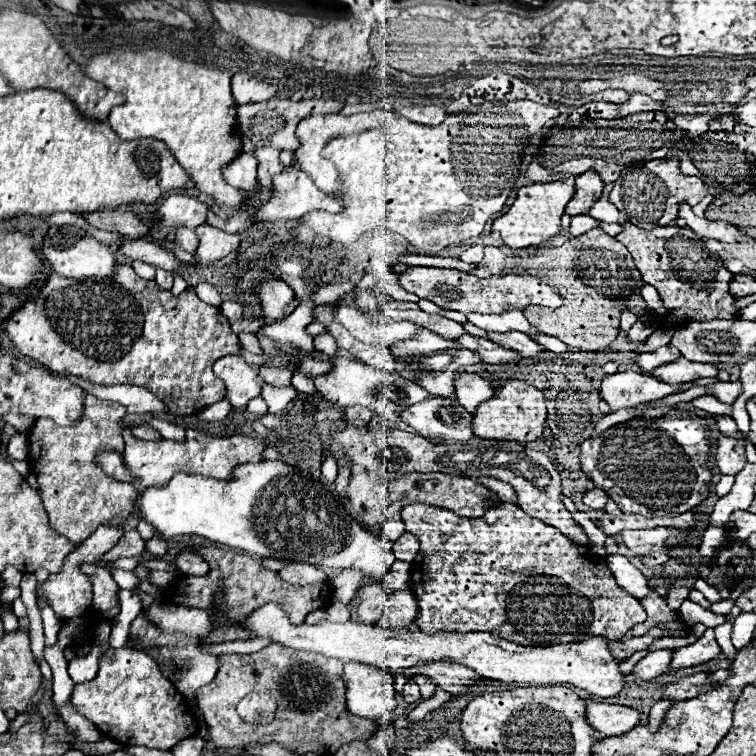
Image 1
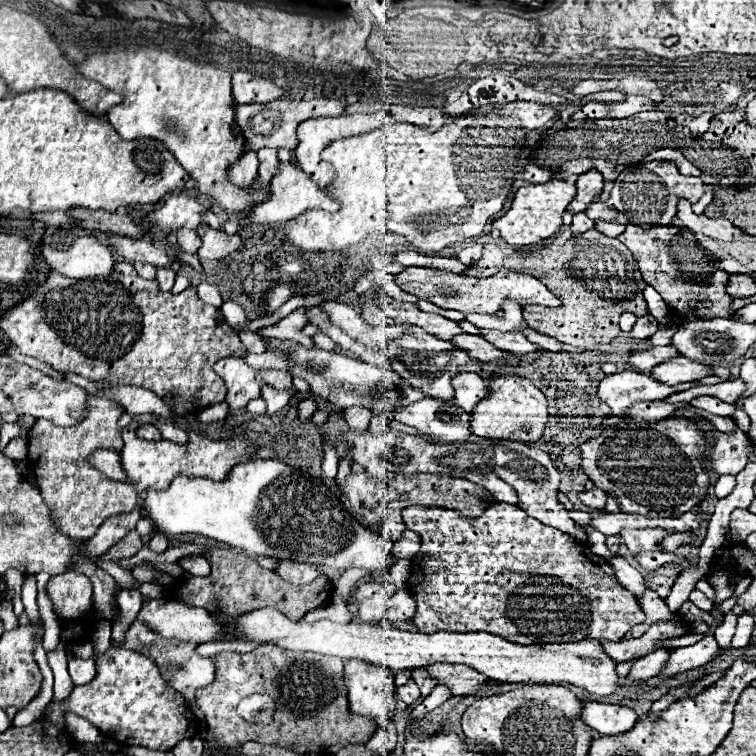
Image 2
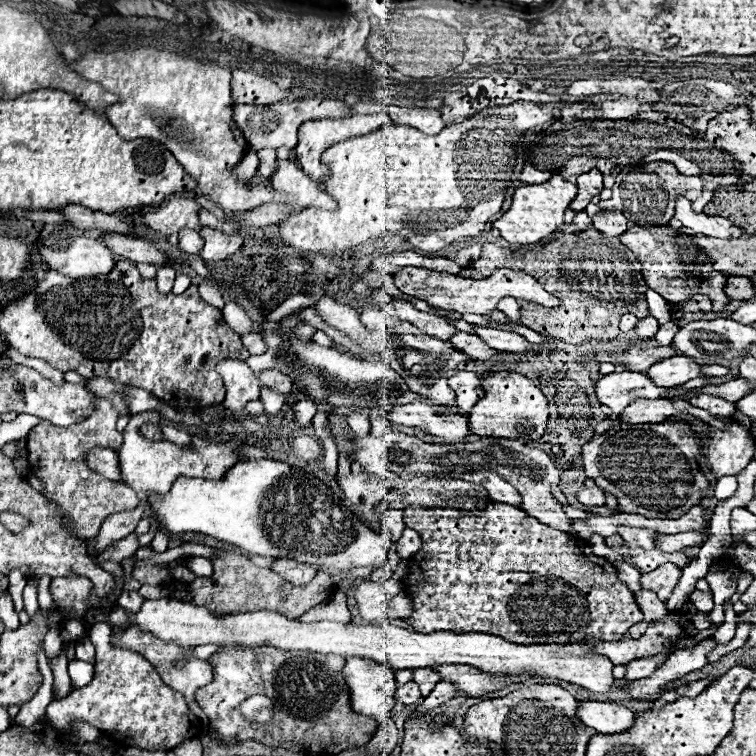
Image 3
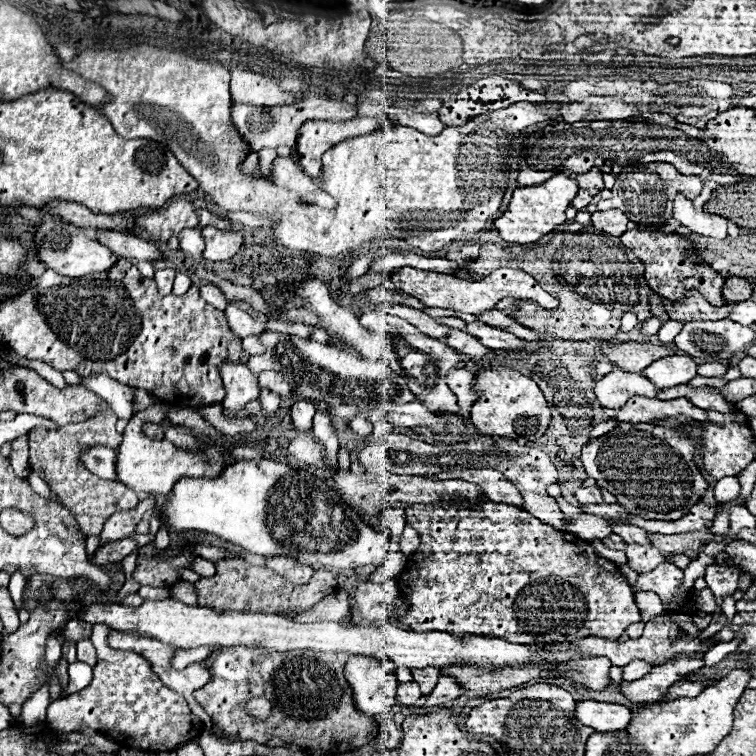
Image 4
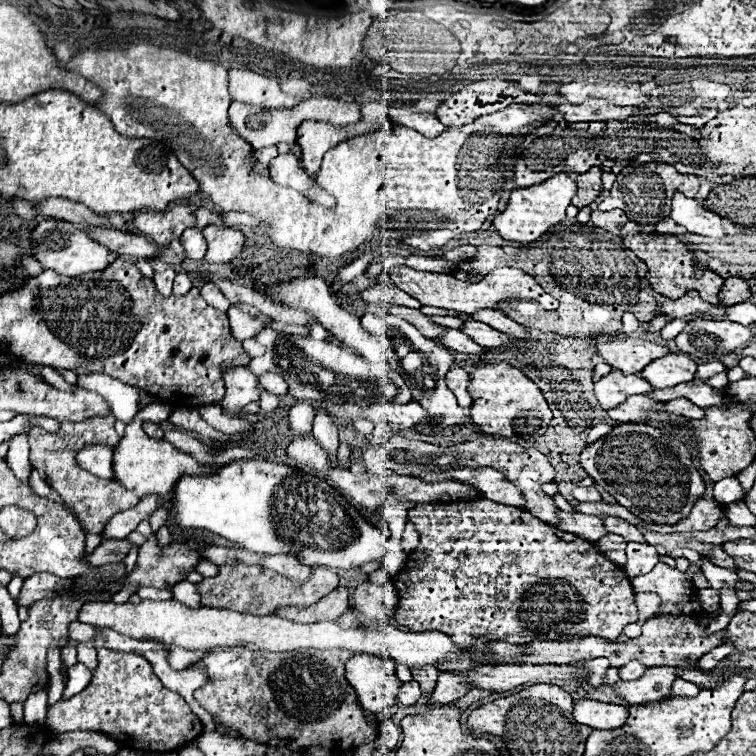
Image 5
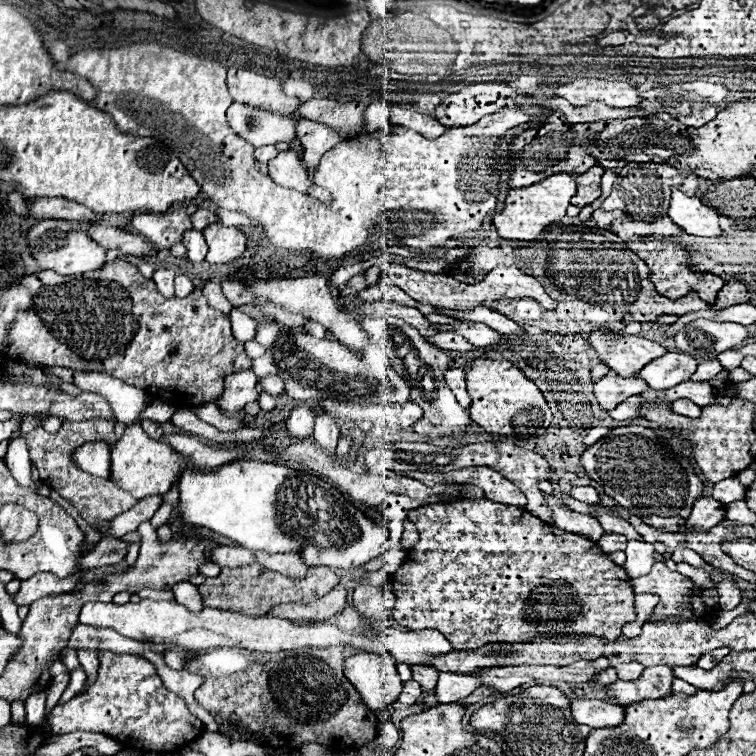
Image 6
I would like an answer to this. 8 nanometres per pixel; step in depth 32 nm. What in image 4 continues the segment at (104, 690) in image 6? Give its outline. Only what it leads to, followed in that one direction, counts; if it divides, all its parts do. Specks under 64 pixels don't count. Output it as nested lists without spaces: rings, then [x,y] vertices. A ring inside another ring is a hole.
[[[102,624],[94,626],[92,642],[98,650],[94,678],[84,690],[68,698],[60,698],[48,706],[48,726],[56,732],[94,728],[96,732],[104,732],[120,742],[124,748],[152,752],[176,750],[180,744],[198,738],[202,732],[202,722],[190,712],[184,696],[166,688],[152,672],[150,662],[140,654],[108,648],[106,634],[108,630]]]

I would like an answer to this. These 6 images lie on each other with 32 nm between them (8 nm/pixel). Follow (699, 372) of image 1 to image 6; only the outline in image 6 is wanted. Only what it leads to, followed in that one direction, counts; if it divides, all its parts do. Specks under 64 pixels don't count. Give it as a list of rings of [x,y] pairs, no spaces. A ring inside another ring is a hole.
[[[666,352],[664,356],[646,364],[638,378],[646,380],[646,384],[654,390],[666,390],[690,380],[692,372],[696,372],[696,362],[692,360],[692,356]]]

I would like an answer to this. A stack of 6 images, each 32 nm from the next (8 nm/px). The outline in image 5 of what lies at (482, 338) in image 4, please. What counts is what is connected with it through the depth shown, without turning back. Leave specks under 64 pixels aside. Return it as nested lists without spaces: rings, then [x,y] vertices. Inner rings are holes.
[[[464,322],[460,332],[464,332],[470,340],[480,344],[482,348],[498,348],[498,346],[512,346],[510,336],[496,332],[494,328],[482,324],[482,322]]]

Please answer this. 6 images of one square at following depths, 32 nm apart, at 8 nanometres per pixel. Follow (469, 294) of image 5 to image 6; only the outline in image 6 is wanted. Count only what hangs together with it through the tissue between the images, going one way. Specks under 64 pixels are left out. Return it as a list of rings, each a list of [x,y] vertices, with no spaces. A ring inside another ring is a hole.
[[[392,264],[392,282],[404,290],[410,298],[422,302],[422,304],[430,304],[430,306],[442,306],[442,308],[476,308],[476,306],[484,306],[484,302],[494,302],[494,300],[500,300],[500,298],[534,298],[538,300],[544,308],[548,310],[554,310],[558,302],[554,302],[542,288],[542,284],[524,274],[522,270],[514,268],[514,266],[508,266],[508,268],[496,268],[492,270],[482,282],[478,284],[462,284],[458,280],[454,280],[452,276],[446,276],[446,274],[430,274],[430,272],[420,272],[420,270],[412,270],[412,268],[406,268],[402,264]]]

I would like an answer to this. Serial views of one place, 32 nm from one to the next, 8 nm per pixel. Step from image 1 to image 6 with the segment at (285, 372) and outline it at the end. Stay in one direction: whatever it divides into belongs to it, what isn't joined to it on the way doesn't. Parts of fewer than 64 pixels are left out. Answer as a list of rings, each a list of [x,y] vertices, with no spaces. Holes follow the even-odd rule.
[[[266,376],[266,378],[262,378],[260,386],[262,386],[264,392],[270,392],[272,396],[284,392],[284,382],[278,376]]]

